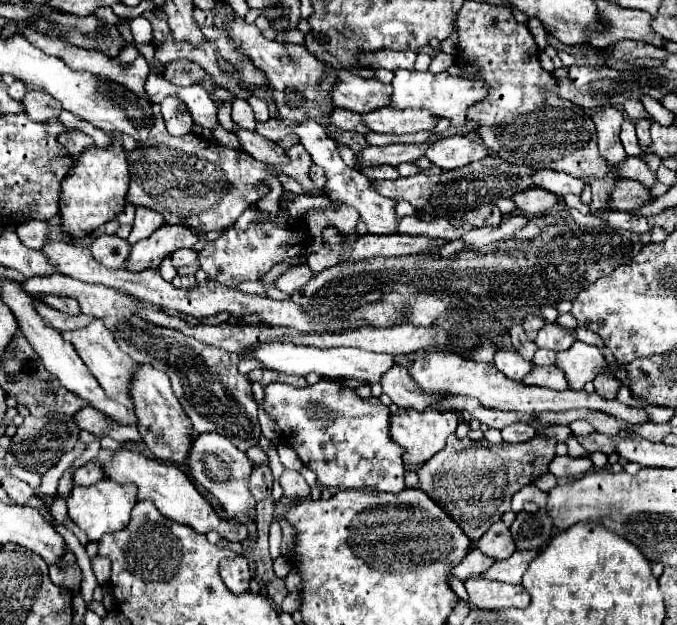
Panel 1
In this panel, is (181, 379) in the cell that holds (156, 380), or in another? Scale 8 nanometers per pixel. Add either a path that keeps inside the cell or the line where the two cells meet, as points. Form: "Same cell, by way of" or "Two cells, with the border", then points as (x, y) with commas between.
Two cells, with the border (138, 363), (152, 364), (155, 368), (167, 373), (173, 387), (173, 392), (183, 405), (184, 411), (187, 413), (195, 432)

